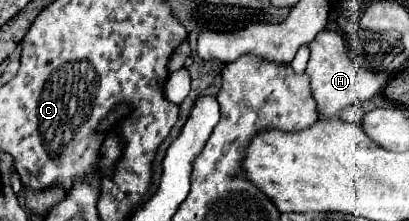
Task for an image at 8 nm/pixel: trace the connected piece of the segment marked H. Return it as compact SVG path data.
M330 29L320 31L314 43L310 43L310 61L306 73L310 75L312 97L318 103L320 119L334 119L344 107L372 99L388 81L388 73L372 73L370 69L364 69L358 63L354 63L346 51L342 37Z

